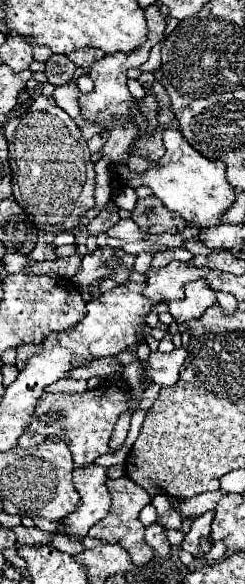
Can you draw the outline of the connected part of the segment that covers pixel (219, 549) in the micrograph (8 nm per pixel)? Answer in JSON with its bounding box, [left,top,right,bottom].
[198,541,225,562]

